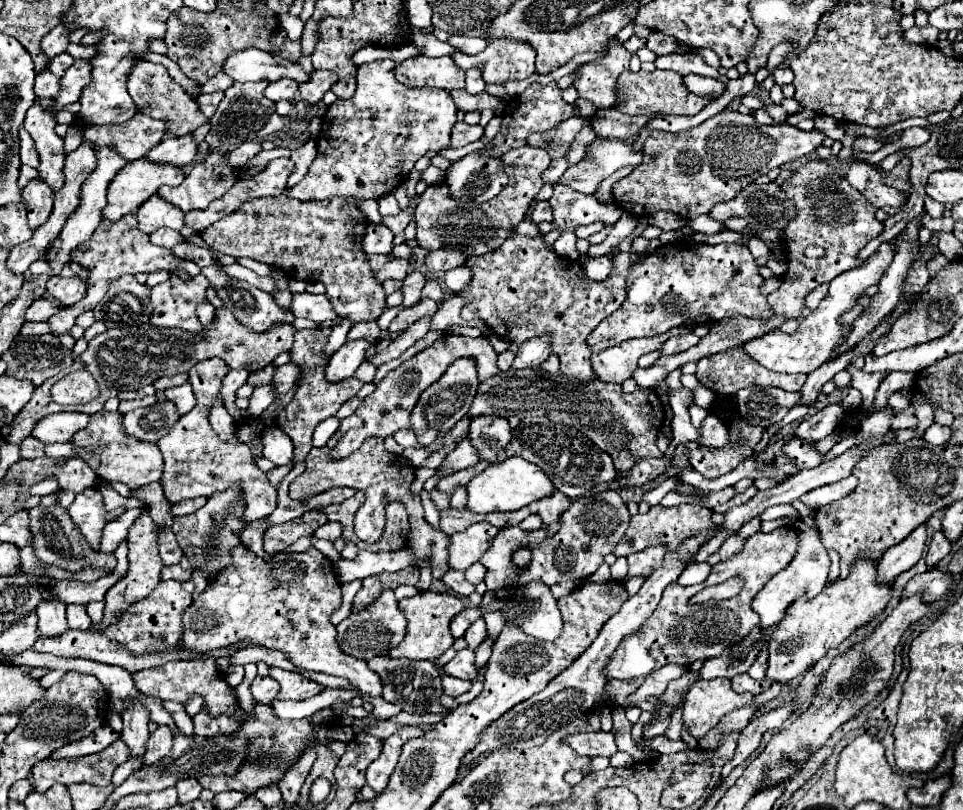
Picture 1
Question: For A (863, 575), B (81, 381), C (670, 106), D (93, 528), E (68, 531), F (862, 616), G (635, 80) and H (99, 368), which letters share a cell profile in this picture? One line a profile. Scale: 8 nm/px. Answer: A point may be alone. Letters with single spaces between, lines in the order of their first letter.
A F
B
C G
D
E
H

